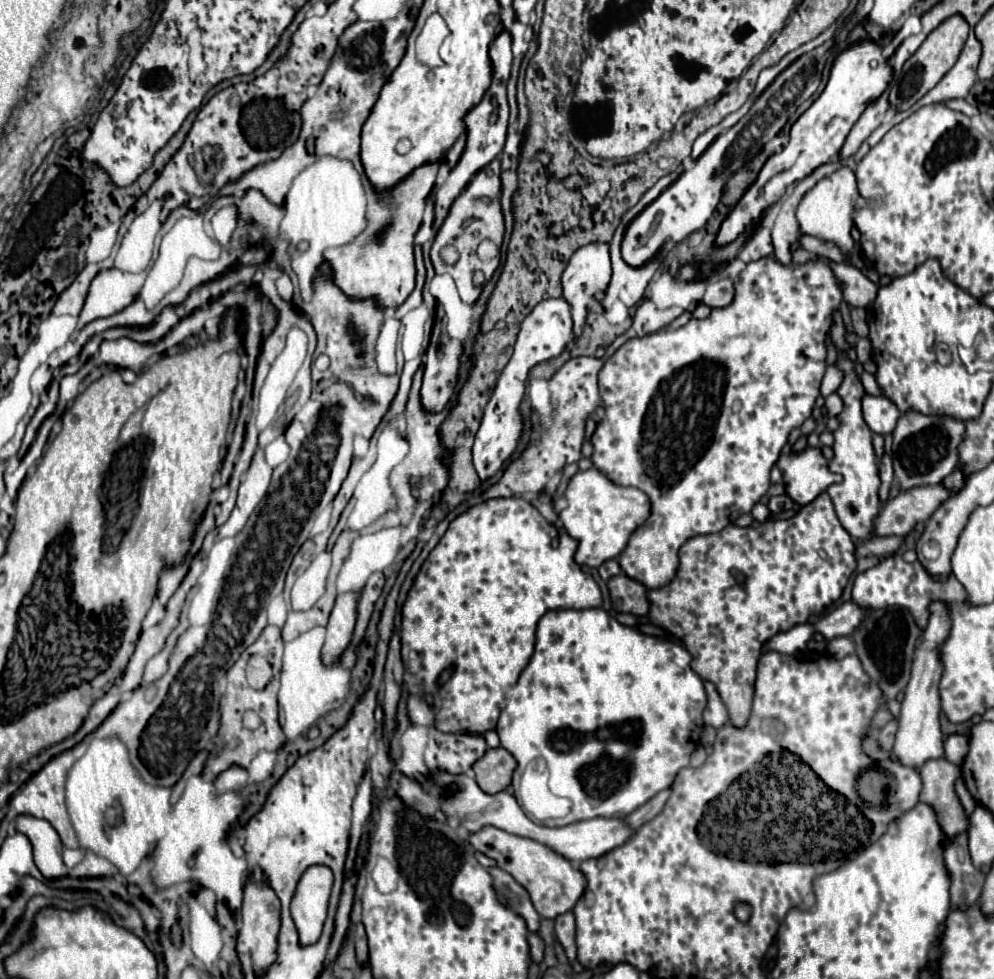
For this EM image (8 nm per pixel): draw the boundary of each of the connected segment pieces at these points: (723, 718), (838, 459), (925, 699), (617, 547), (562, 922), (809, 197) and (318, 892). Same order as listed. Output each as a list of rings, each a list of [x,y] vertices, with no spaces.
[[[705,681],[705,689],[707,689],[707,697],[709,697],[709,703],[707,703],[707,709],[703,713],[703,719],[705,719],[705,725],[711,725],[715,729],[723,727],[727,721],[729,721],[729,713],[727,713],[727,707],[723,705],[715,685],[711,681]]]
[[[837,351],[837,363],[843,371],[843,381],[837,389],[837,395],[843,399],[843,411],[837,415],[839,427],[833,431],[835,443],[833,443],[833,459],[829,461],[829,471],[839,473],[843,477],[841,483],[829,485],[827,493],[835,505],[837,517],[841,525],[847,529],[847,533],[853,539],[869,539],[873,535],[873,521],[879,513],[881,501],[879,501],[879,469],[877,469],[877,455],[873,449],[871,435],[873,431],[863,419],[861,411],[861,397],[865,397],[865,389],[861,385],[859,375],[855,373],[855,363],[849,359],[847,351]]]
[[[931,603],[929,611],[931,611],[929,625],[917,641],[911,679],[905,687],[905,695],[901,701],[899,731],[895,737],[893,751],[891,751],[891,755],[905,767],[921,767],[929,759],[943,757],[943,733],[941,733],[941,725],[939,725],[939,713],[941,713],[939,679],[943,673],[943,665],[939,659],[937,647],[949,637],[951,621],[949,621],[949,611],[947,611],[945,603]]]
[[[597,469],[575,473],[565,489],[567,507],[559,513],[565,531],[579,543],[575,561],[587,567],[599,567],[607,559],[619,557],[627,547],[631,533],[649,517],[649,499],[635,487],[621,487]]]
[[[567,911],[555,919],[555,935],[565,947],[569,959],[575,959],[575,917],[573,911]]]
[[[841,167],[835,173],[831,173],[829,177],[821,179],[813,189],[809,189],[803,195],[801,203],[797,205],[799,229],[801,229],[801,233],[813,235],[813,237],[817,237],[821,241],[835,243],[847,255],[855,247],[855,241],[851,237],[853,213],[861,205],[869,205],[869,201],[865,201],[865,197],[861,197],[861,193],[857,193],[857,181],[855,181],[853,169],[851,167]]]
[[[311,865],[301,875],[291,901],[291,917],[301,945],[313,945],[319,941],[327,917],[331,887],[333,871],[325,865]]]

